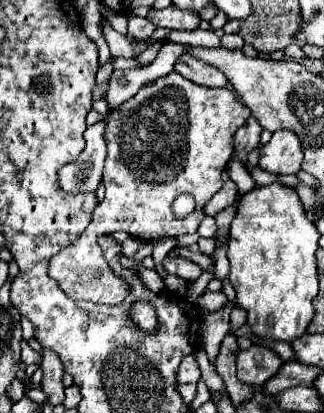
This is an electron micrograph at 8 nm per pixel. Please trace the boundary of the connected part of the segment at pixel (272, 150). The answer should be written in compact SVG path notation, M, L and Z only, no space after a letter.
M275 131L271 141L259 147L259 167L269 173L297 173L303 151L299 137L291 131Z

